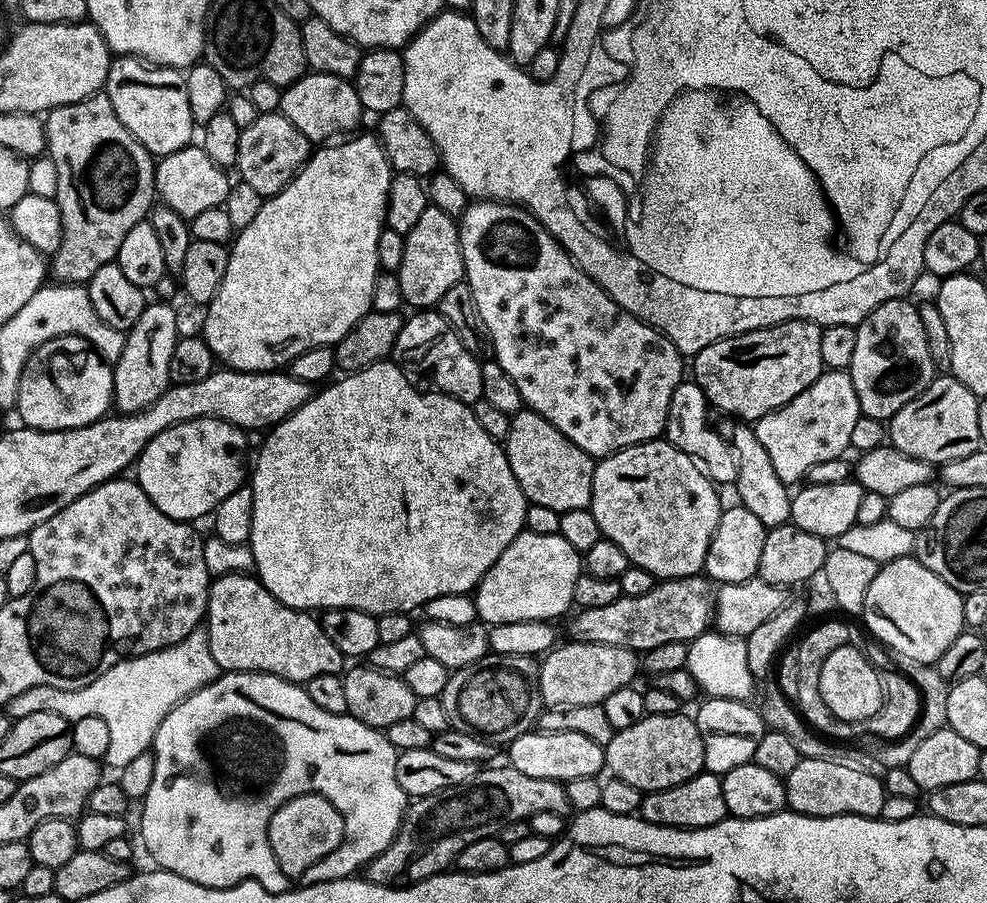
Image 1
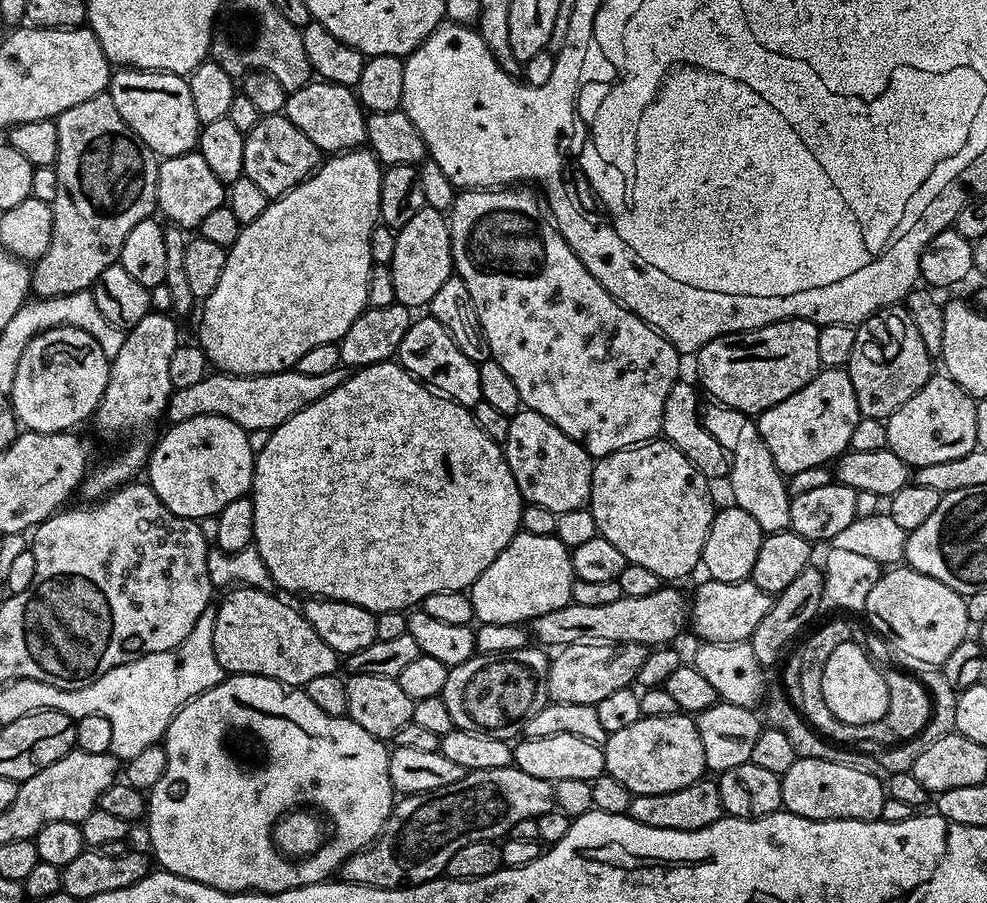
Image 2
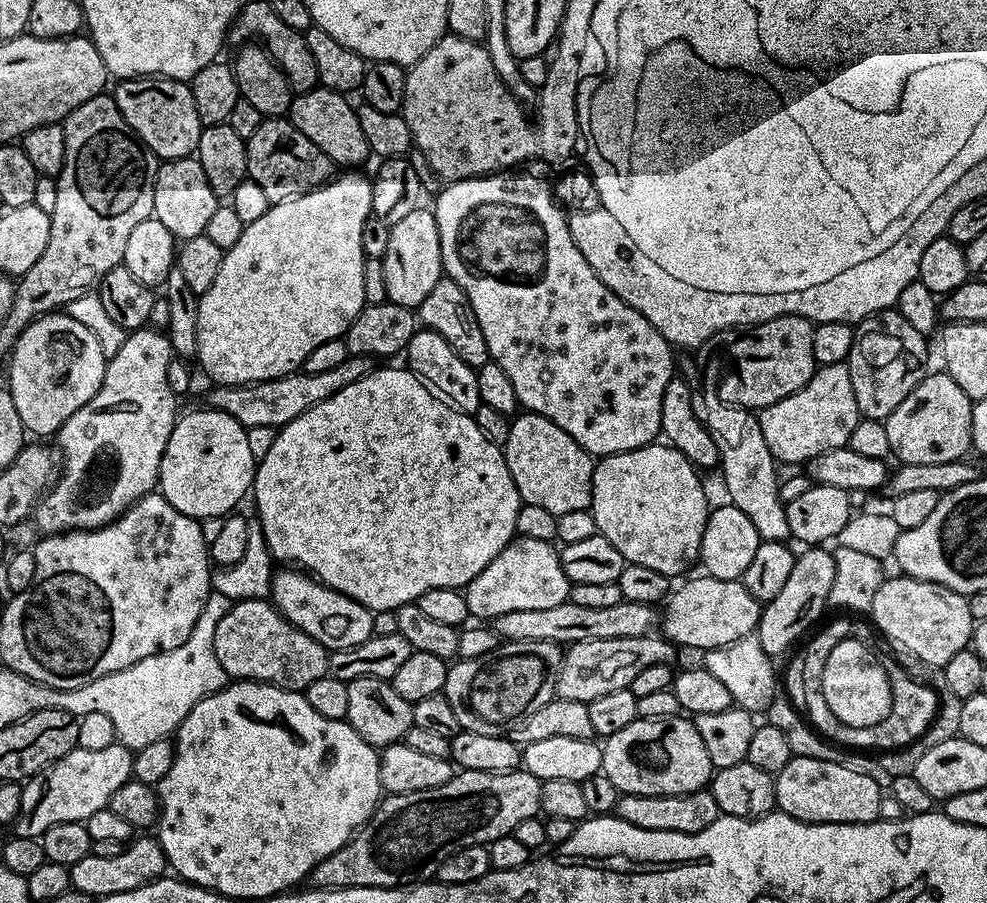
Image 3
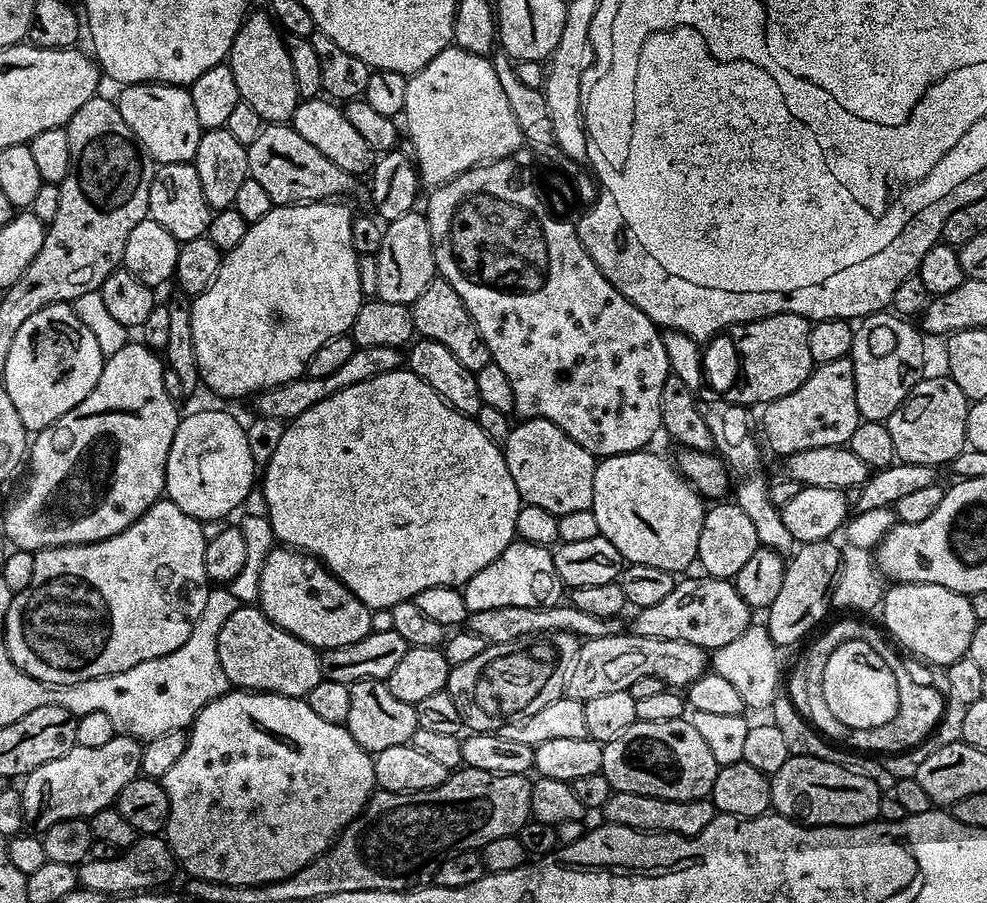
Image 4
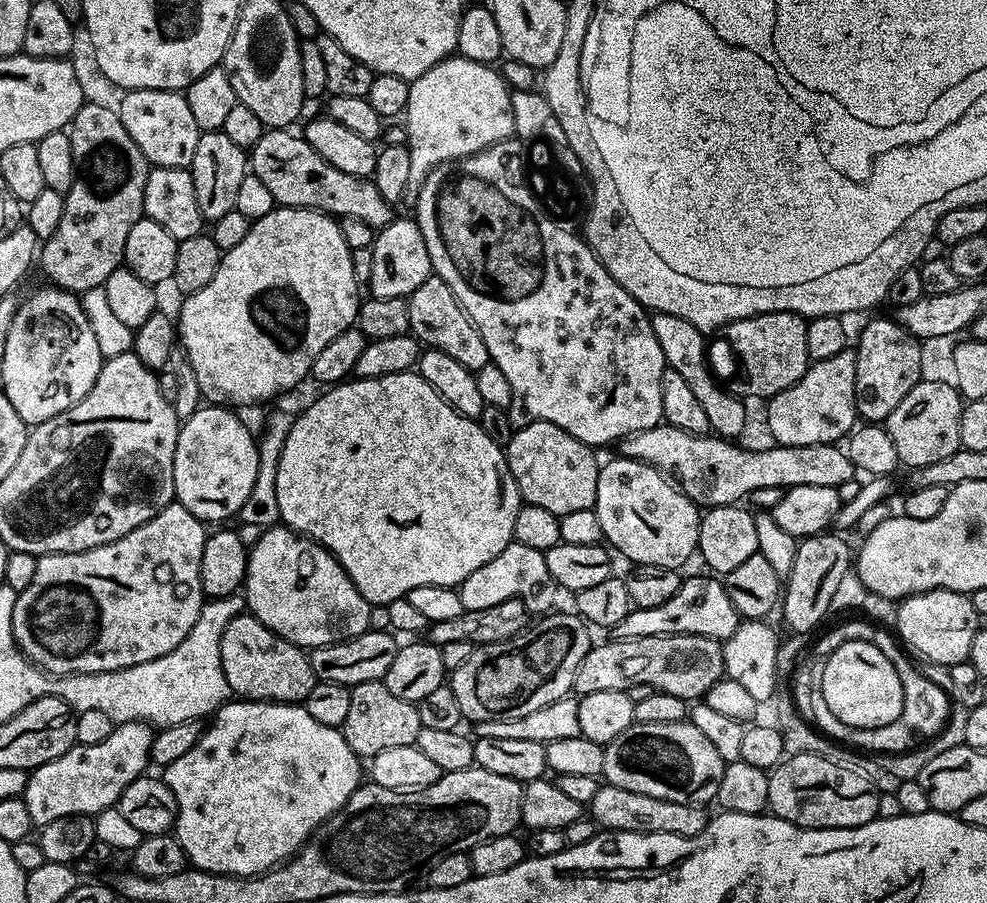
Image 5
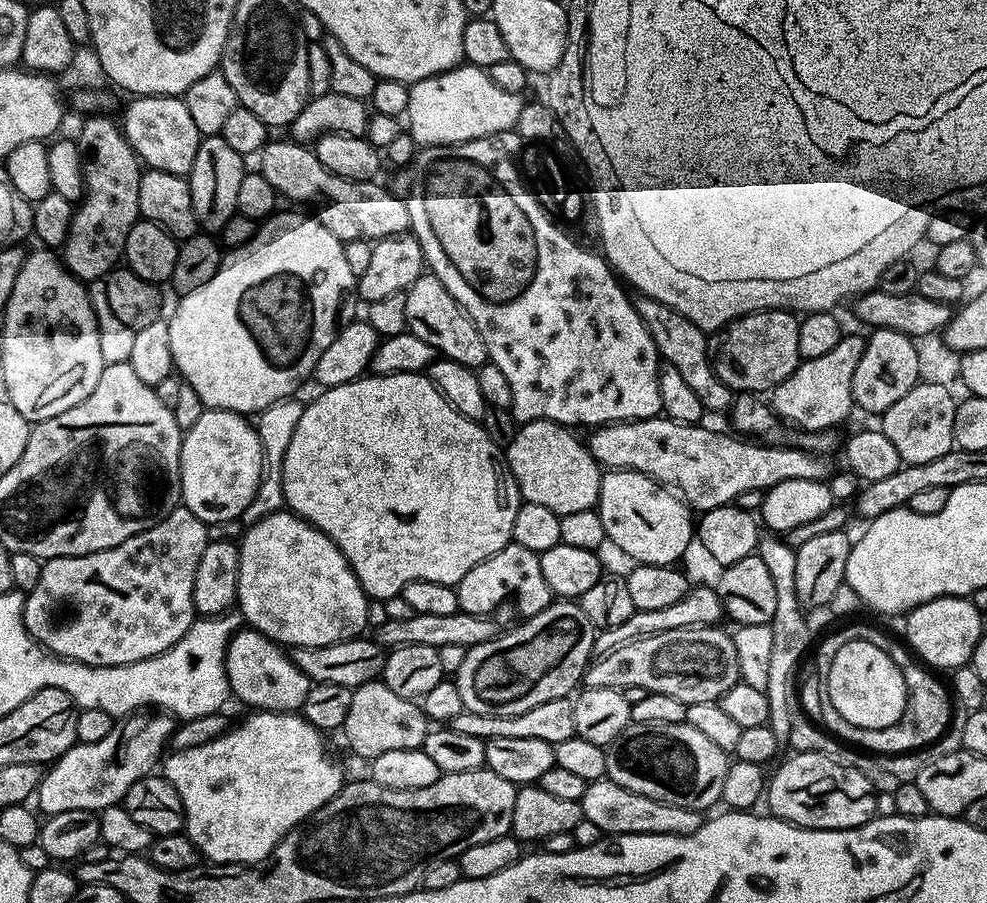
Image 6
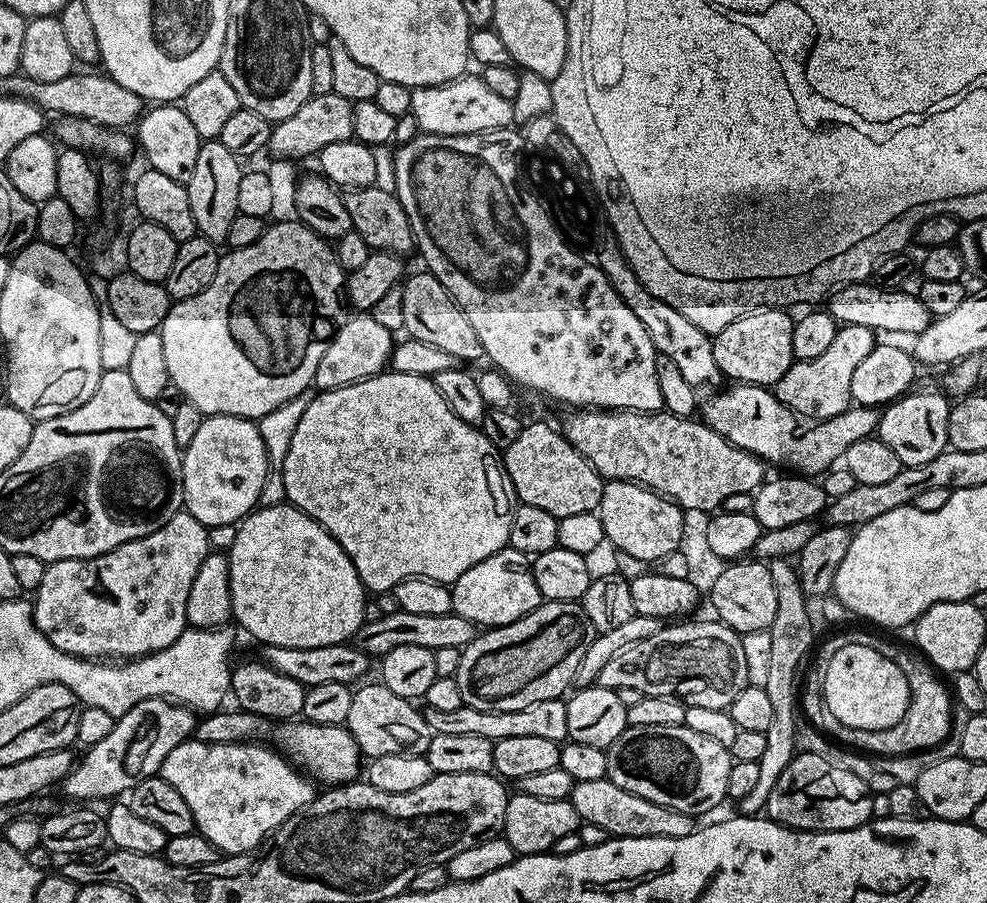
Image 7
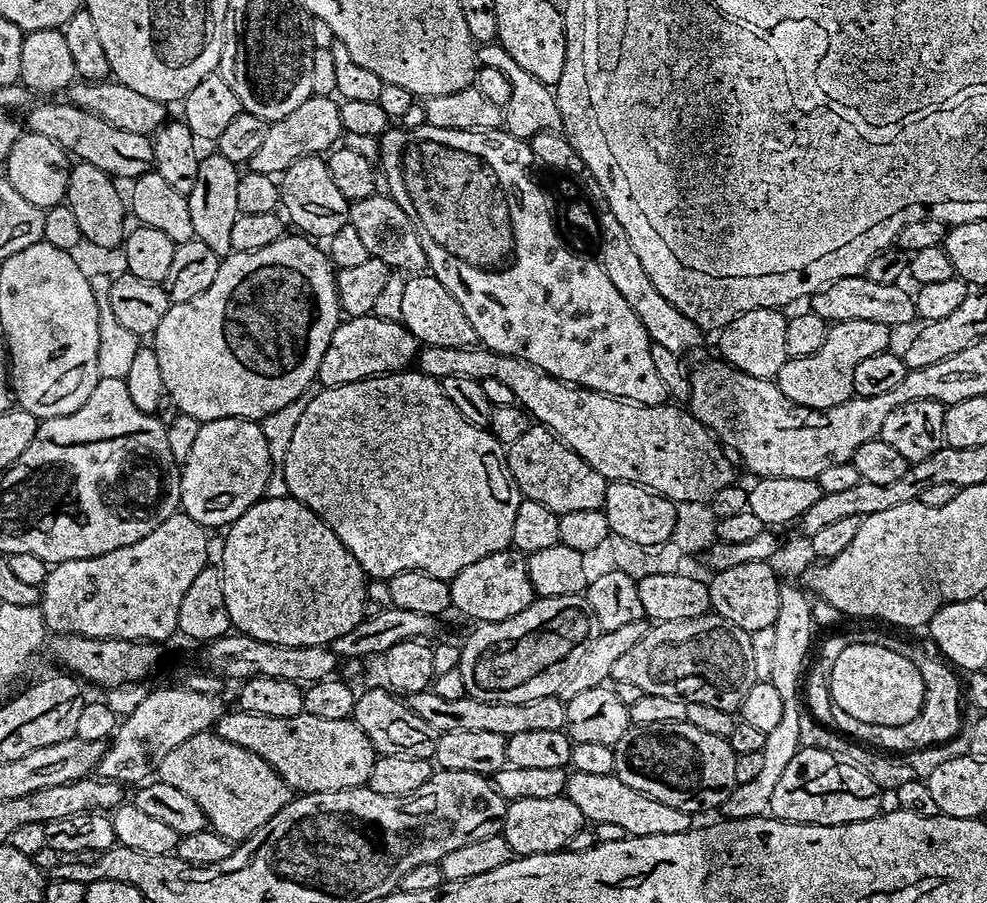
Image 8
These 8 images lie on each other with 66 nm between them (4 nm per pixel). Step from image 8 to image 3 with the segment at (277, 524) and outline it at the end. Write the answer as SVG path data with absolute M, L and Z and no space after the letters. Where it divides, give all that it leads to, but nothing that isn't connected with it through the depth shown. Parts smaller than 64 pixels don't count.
M281 567L273 575L270 600L294 627L310 634L310 638L314 638L323 648L353 648L373 635L371 610L354 598L321 584L315 576L295 567Z

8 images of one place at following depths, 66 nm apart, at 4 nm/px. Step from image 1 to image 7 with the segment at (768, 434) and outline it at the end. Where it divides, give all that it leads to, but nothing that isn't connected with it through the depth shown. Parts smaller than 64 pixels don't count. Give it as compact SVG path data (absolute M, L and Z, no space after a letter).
M844 324L837 327L834 342L818 358L813 360L796 360L782 374L782 378L774 386L776 397L790 410L808 416L814 420L829 420L842 414L853 403L850 394L850 381L854 378L854 370L858 370L862 358L870 354L878 343L878 337L871 332L868 324Z

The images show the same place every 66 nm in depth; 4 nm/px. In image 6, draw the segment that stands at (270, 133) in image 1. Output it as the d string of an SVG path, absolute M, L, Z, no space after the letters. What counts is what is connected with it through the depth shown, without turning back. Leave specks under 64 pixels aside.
M292 138L286 140L269 139L258 153L258 170L274 186L274 190L288 200L328 201L344 207L358 222L361 237L369 241L385 240L388 236L403 236L409 231L411 214L408 205L392 192L387 192L380 182L353 182L335 176L322 162L318 162L315 151L307 143L297 143Z

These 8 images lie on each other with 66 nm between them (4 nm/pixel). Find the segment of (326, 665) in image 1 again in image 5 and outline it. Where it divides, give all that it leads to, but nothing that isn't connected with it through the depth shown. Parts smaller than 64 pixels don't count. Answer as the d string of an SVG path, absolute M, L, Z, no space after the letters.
M241 614L229 622L220 635L220 649L228 687L245 700L300 704L318 682L308 661L308 652L262 626L251 614Z

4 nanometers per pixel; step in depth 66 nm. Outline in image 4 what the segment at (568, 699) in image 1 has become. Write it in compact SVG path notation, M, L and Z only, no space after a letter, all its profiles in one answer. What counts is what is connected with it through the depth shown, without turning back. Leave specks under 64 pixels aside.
M594 636L580 645L578 658L568 675L564 695L575 700L598 698L602 694L614 694L614 690L627 692L638 678L658 678L666 686L676 690L687 689L710 668L710 656L694 642L671 640L661 636Z

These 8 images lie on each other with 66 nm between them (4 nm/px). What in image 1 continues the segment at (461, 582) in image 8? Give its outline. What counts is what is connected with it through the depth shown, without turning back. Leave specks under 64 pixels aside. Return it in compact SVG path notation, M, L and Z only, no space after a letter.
M522 531L498 554L498 562L486 570L476 585L476 615L488 626L502 622L555 621L555 616L563 617L573 607L574 582L578 582L581 574L581 553L576 552L566 538Z

